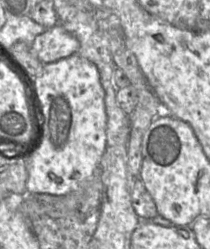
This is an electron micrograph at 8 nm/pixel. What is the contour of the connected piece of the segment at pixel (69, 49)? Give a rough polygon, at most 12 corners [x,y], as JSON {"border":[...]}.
{"border":[[60,23],[37,35],[43,64],[78,54],[77,38]]}

